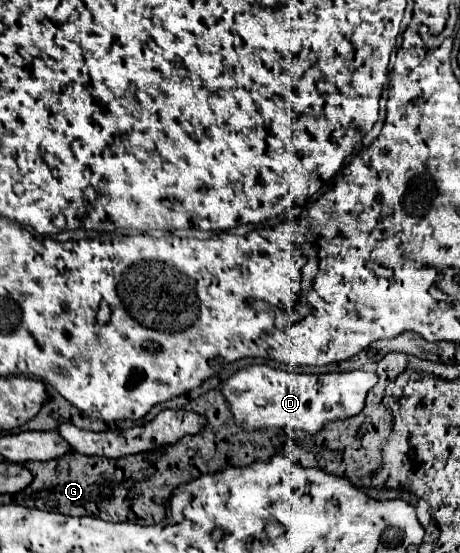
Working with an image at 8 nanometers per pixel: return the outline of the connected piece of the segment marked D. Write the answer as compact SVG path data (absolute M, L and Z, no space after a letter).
M253 364L247 366L233 376L229 376L221 392L227 398L233 418L237 424L243 424L245 430L259 430L259 428L297 428L305 430L309 434L315 434L323 428L329 420L343 420L359 414L365 404L367 392L377 384L377 374L367 370L353 370L353 372L341 372L341 374L295 374L279 368L269 368L265 364Z

